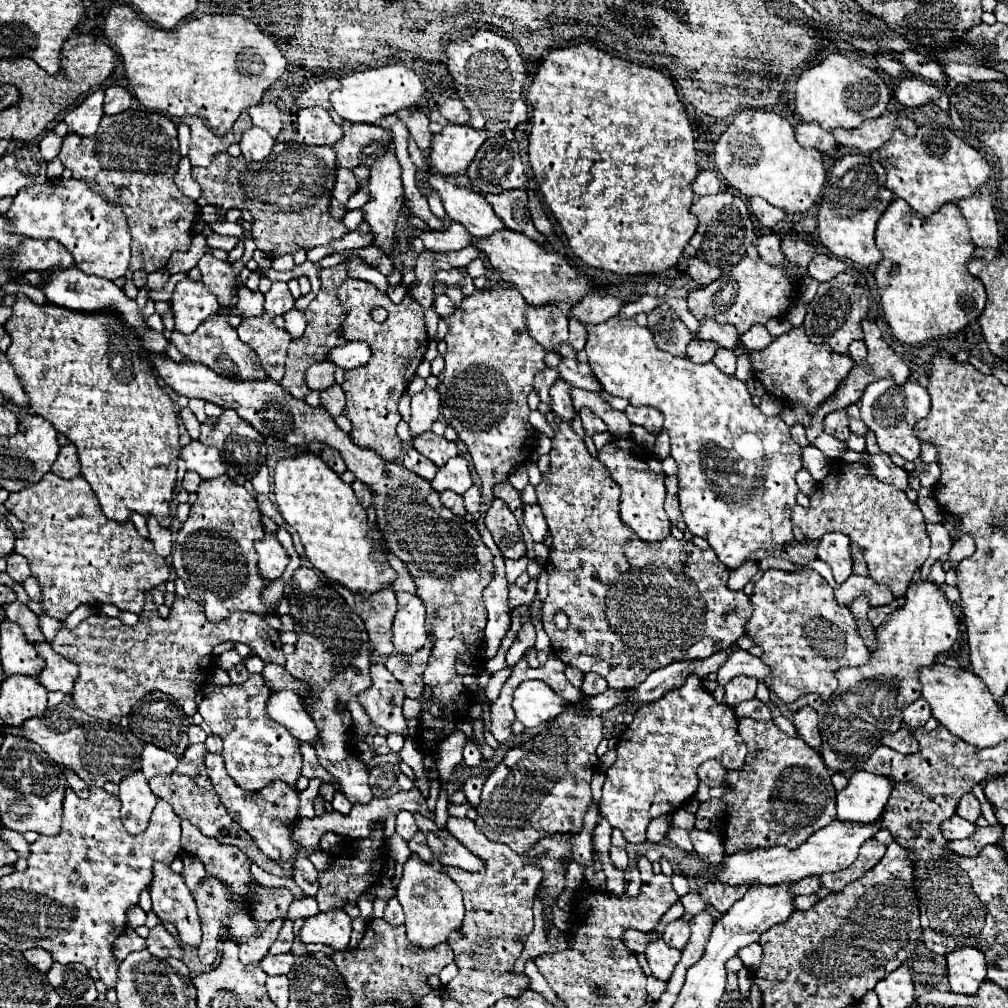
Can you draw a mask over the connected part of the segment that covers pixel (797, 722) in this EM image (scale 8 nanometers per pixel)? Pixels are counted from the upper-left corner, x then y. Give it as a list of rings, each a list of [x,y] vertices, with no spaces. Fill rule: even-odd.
[[[804,707],[804,709],[794,713],[792,723],[796,727],[796,733],[806,741],[806,745],[818,751],[818,747],[820,747],[820,731],[818,731],[818,715],[816,715],[816,711],[812,707]]]

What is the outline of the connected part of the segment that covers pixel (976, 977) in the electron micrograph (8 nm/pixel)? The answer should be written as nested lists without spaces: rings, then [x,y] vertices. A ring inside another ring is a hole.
[[[956,949],[946,955],[948,983],[952,993],[974,995],[986,979],[986,959],[978,949]]]

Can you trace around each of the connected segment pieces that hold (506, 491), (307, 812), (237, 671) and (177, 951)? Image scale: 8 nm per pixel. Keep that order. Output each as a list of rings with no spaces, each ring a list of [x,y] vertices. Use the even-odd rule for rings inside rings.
[[[508,481],[506,483],[498,483],[494,487],[494,497],[502,499],[510,507],[510,511],[514,513],[514,517],[518,521],[522,521],[522,499],[520,499],[520,493]]]
[[[312,779],[310,787],[306,791],[300,791],[300,817],[314,817],[314,797],[318,795],[320,789],[320,781]]]
[[[240,661],[238,665],[234,665],[234,667],[228,671],[228,675],[230,675],[230,681],[236,683],[236,685],[238,685],[238,683],[244,683],[244,681],[250,677],[250,673],[246,671],[246,667],[244,667],[242,661]]]
[[[158,923],[154,929],[150,929],[150,935],[146,937],[146,949],[158,957],[158,959],[166,959],[166,957],[176,957],[182,959],[182,947],[178,945],[178,941],[164,929],[162,923]]]

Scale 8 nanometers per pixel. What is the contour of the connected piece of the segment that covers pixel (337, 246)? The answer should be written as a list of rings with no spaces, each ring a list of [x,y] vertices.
[[[360,223],[354,231],[346,233],[342,239],[332,241],[332,243],[330,243],[330,247],[332,247],[336,253],[340,253],[340,251],[348,251],[348,249],[368,247],[368,245],[372,245],[372,241],[374,241],[372,231],[368,229],[368,225],[366,225],[366,223]]]

